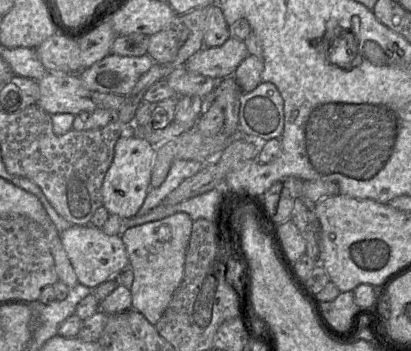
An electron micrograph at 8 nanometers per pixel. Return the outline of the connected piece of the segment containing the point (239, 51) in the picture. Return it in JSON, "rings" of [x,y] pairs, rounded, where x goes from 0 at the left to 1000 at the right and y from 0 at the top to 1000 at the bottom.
{"rings":[[[560,105],[538,131],[496,131],[453,177],[450,194],[474,211],[543,225],[567,217],[582,182],[603,157],[594,114]]]}

